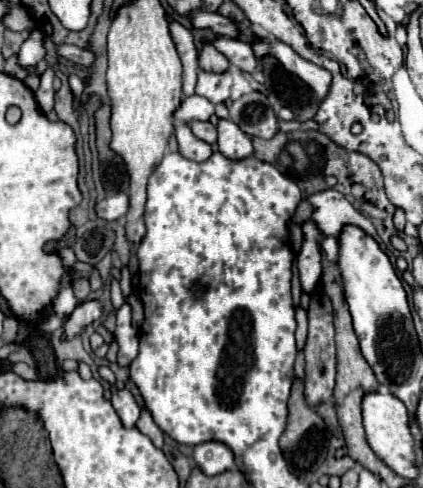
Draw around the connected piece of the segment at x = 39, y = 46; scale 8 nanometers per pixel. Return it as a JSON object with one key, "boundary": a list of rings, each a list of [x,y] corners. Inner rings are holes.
{"boundary":[[[32,30],[30,38],[22,44],[20,52],[18,52],[18,64],[28,68],[34,66],[36,62],[40,62],[44,58],[44,36],[40,30]]]}

